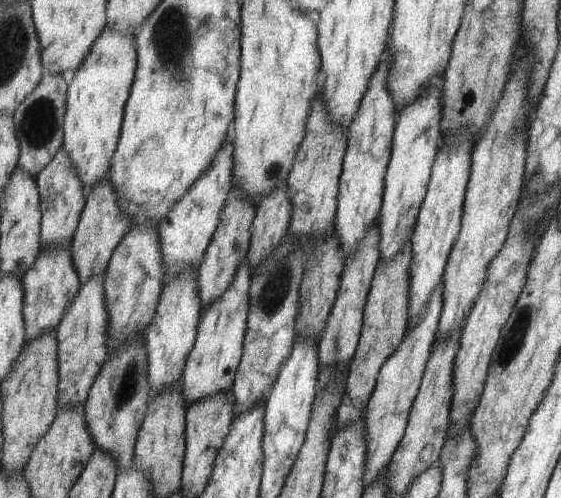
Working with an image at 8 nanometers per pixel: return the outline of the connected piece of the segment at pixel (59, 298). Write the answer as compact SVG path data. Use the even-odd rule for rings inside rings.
M56 246L54 250L42 250L39 259L32 266L32 270L23 276L24 283L24 320L27 320L27 338L25 342L32 342L46 332L56 332L68 316L68 308L76 300L82 287L79 272L76 272L72 262L72 247Z

